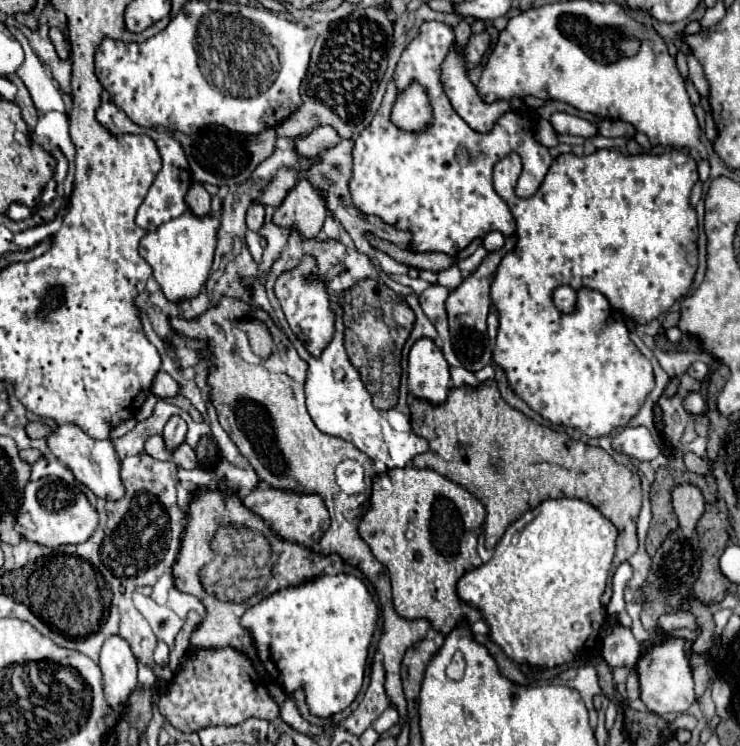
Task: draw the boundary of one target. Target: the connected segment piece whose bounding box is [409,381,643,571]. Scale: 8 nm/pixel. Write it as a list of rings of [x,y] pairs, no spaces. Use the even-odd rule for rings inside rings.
[[[485,381],[479,387],[453,389],[439,407],[413,399],[409,409],[413,433],[429,439],[429,451],[415,457],[413,467],[437,471],[449,481],[467,487],[467,491],[483,503],[487,511],[483,525],[487,549],[493,549],[505,529],[541,501],[575,497],[599,509],[619,531],[611,571],[637,551],[635,523],[643,495],[641,479],[615,463],[601,447],[589,447],[571,439],[565,431],[553,431],[541,423],[537,425],[533,419],[505,403],[495,381]],[[437,435],[445,437],[443,455],[433,449],[433,445],[437,447],[437,439],[433,439]]]

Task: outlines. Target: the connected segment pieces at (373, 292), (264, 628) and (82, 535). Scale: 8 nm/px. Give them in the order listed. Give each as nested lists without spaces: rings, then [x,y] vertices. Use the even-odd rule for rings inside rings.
[[[365,279],[345,293],[343,319],[347,325],[345,327],[347,353],[355,369],[359,369],[363,383],[367,385],[367,391],[373,397],[373,405],[381,411],[393,409],[397,405],[397,393],[399,393],[401,357],[399,353],[393,353],[389,347],[397,343],[401,349],[403,343],[407,341],[415,323],[411,307],[401,297],[397,297],[395,291],[389,289],[387,285],[381,285],[373,279]]]
[[[323,575],[297,587],[287,587],[247,609],[241,619],[243,627],[253,633],[259,657],[279,687],[293,697],[295,689],[307,693],[307,703],[313,715],[333,715],[349,707],[363,685],[363,671],[371,637],[377,625],[377,607],[361,579],[353,575]]]
[[[43,477],[39,481],[29,481],[23,495],[23,507],[19,513],[17,531],[39,545],[59,547],[67,543],[85,543],[99,523],[95,507],[89,503],[85,493],[77,485],[69,485],[59,477]]]

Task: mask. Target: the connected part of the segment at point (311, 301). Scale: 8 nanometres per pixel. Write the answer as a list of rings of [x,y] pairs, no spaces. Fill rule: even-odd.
[[[305,255],[299,259],[297,267],[281,273],[275,281],[275,295],[281,303],[281,309],[287,317],[289,327],[299,337],[299,341],[305,345],[307,353],[317,359],[335,335],[335,313],[331,309],[331,299],[329,299],[327,287],[323,283],[323,279],[317,277],[315,257]]]

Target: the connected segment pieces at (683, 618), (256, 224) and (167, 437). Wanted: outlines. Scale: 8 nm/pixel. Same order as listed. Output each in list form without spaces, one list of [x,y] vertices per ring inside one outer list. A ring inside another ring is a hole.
[[[679,611],[679,613],[673,613],[673,615],[663,615],[659,619],[661,627],[663,629],[681,629],[681,627],[687,627],[687,629],[693,629],[697,631],[697,623],[695,623],[695,617],[687,611]]]
[[[253,203],[249,209],[247,209],[247,227],[251,231],[259,231],[263,227],[263,221],[265,221],[265,207],[261,203]]]
[[[171,417],[163,429],[163,441],[167,451],[173,453],[185,441],[185,433],[187,433],[187,423],[181,417]]]

